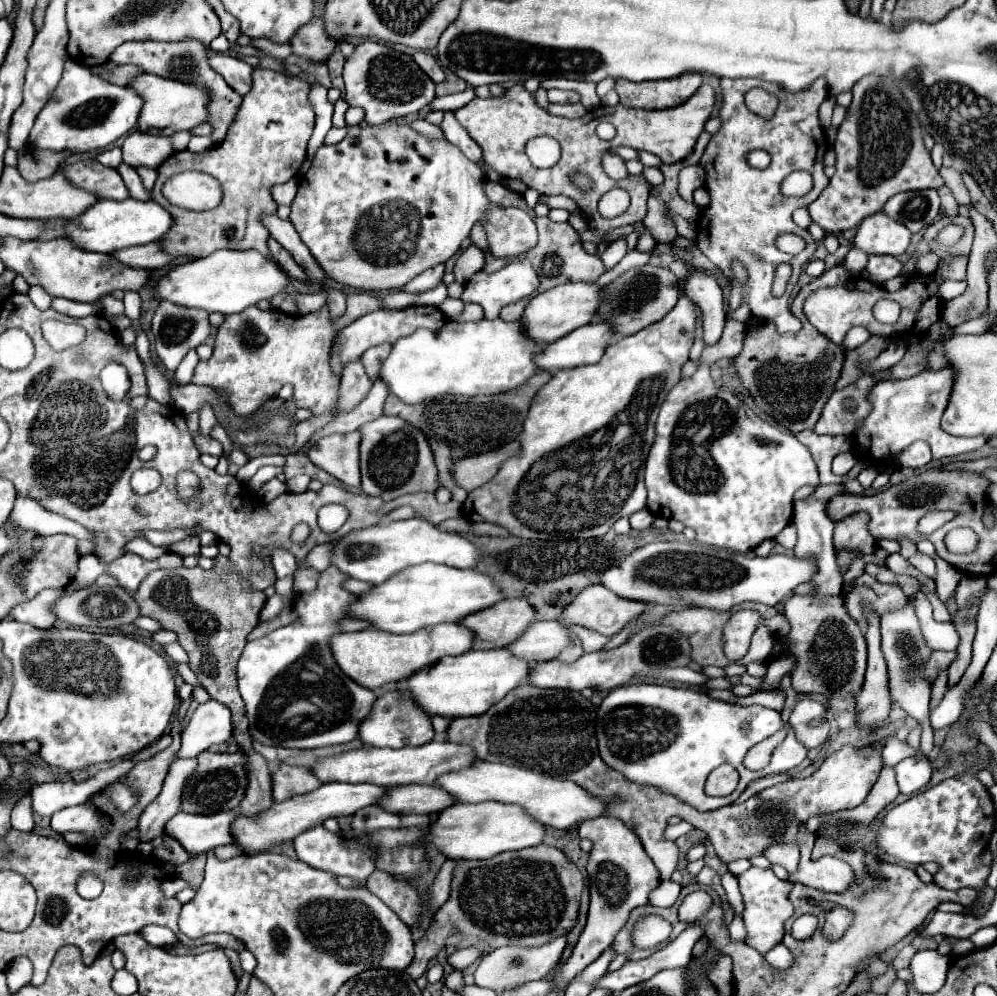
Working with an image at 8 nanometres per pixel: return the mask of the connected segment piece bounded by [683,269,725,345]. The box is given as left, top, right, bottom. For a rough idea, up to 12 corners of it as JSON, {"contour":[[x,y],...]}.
{"contour":[[693,269],[683,293],[699,307],[703,339],[715,345],[725,323],[713,275]]}

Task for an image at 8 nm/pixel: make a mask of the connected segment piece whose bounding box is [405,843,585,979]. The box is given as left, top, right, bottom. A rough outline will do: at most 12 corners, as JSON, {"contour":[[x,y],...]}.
{"contour":[[541,843],[457,861],[405,969],[441,947],[537,947],[575,925],[585,879]]}

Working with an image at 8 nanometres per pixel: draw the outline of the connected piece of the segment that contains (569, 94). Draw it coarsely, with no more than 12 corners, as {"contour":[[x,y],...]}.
{"contour":[[551,89],[551,103],[577,103],[579,93]]}

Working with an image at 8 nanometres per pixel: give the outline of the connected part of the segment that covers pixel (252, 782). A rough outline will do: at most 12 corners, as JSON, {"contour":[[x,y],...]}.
{"contour":[[215,567],[159,569],[133,599],[177,633],[189,667],[233,715],[245,755],[239,813],[271,799],[237,689],[245,637],[263,591]]}

